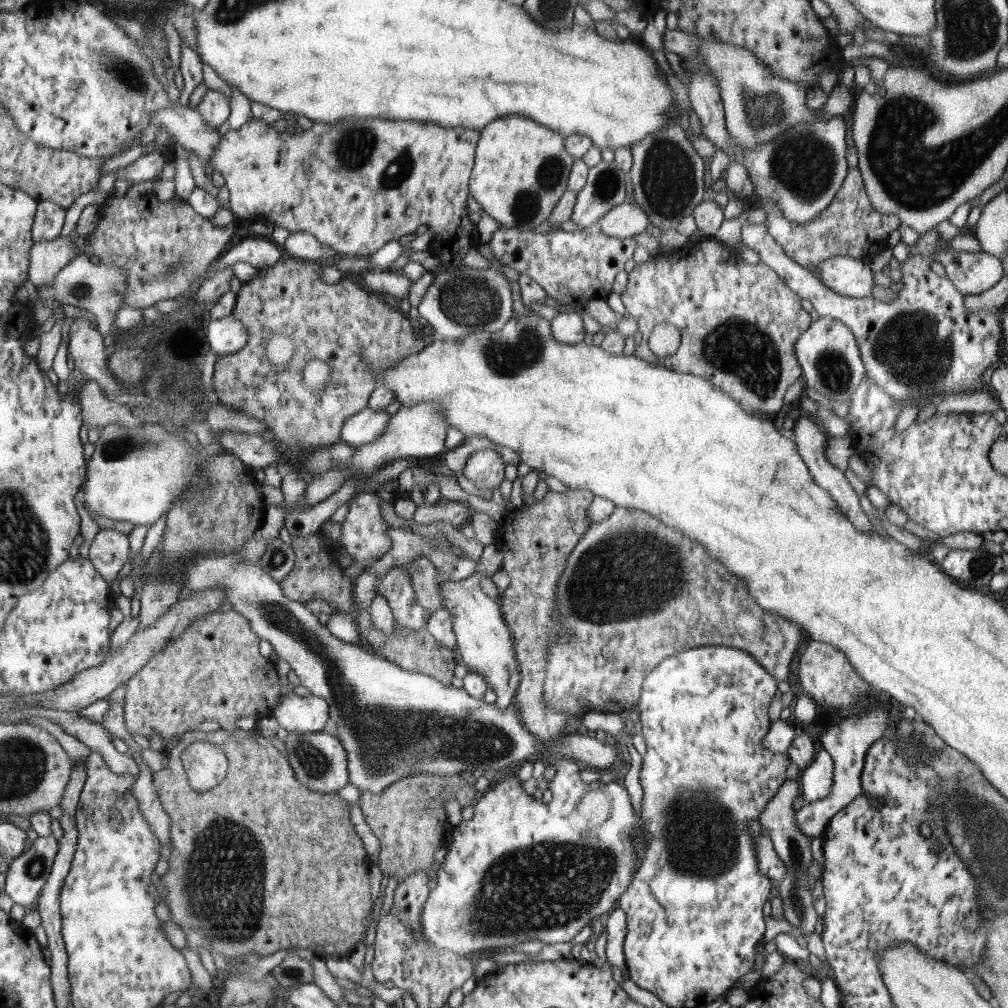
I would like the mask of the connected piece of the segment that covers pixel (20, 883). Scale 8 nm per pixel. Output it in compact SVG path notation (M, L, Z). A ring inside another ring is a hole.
M33 836L33 844L23 856L9 862L7 876L5 876L5 894L15 902L15 906L33 906L39 902L41 886L45 886L55 856L57 856L57 844L51 836L37 838Z

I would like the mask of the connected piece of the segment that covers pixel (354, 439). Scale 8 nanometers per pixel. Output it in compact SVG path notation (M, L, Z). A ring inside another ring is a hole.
M363 408L355 416L351 416L341 430L341 444L347 444L351 448L359 448L363 444L371 444L371 440L377 440L383 430L387 430L391 416L383 412L375 412L371 408Z

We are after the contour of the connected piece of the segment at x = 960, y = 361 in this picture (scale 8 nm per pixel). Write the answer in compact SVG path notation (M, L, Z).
M743 224L741 226L741 242L759 254L759 262L767 264L773 268L781 280L797 294L799 300L809 300L817 316L825 318L835 318L843 322L855 336L859 354L865 366L865 376L871 378L873 384L879 384L891 400L903 402L903 404L927 404L927 402L937 402L939 398L947 396L947 392L959 394L959 392L973 392L973 384L979 382L979 376L983 374L985 368L997 366L999 360L999 342L1001 338L1001 322L997 320L995 312L965 312L963 308L963 298L953 282L947 276L937 276L929 270L929 262L933 252L941 250L941 238L931 230L925 234L919 234L919 240L915 246L909 248L909 258L901 262L903 278L901 278L901 290L897 292L895 300L891 302L879 302L875 298L845 298L835 294L831 288L827 288L819 278L815 278L807 268L797 264L795 260L787 258L787 254L773 242L769 232L761 224Z

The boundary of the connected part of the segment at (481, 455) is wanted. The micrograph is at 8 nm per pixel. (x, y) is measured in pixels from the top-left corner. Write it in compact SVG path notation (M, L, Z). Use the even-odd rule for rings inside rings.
M485 450L485 452L473 452L463 476L475 484L477 490L493 490L495 486L499 486L503 482L503 460L499 458L497 450Z

